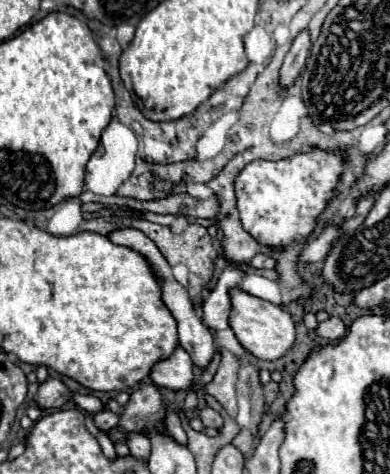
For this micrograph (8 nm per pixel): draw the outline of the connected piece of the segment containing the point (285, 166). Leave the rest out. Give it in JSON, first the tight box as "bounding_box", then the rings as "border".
{"bounding_box":[236,149,342,245],"border":[[[320,149],[292,155],[282,161],[252,161],[236,179],[242,227],[266,245],[288,245],[306,239],[316,225],[316,217],[332,199],[342,169],[342,157]]]}

